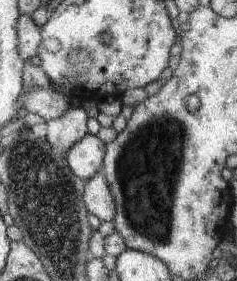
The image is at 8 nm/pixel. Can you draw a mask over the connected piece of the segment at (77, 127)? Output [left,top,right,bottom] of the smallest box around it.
[46,107,88,153]

